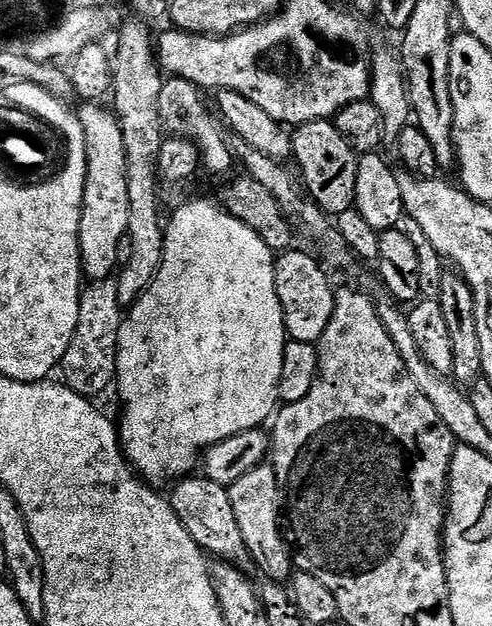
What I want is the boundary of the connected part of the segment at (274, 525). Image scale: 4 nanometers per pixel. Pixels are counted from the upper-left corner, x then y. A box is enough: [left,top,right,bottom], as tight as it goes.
[228,463,295,583]

